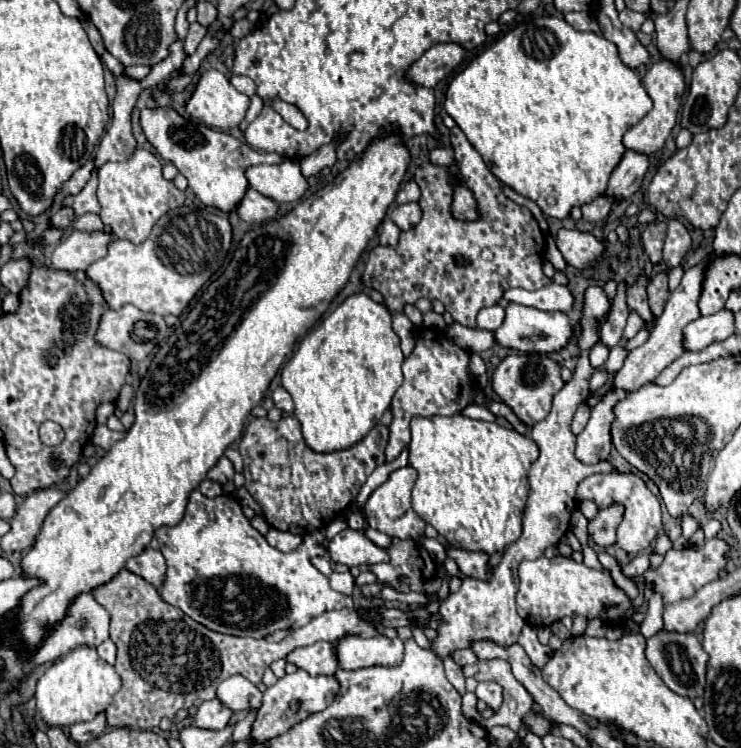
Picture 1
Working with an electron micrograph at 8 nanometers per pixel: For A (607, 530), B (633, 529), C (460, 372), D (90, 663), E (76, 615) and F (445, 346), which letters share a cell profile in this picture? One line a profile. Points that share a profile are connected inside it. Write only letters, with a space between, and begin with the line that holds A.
A
B
C F
D
E

